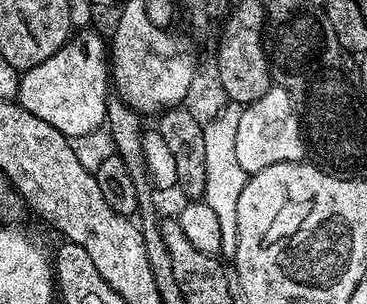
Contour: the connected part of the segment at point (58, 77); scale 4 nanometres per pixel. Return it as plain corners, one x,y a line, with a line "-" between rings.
84,28
73,33
67,44
42,64
20,74
20,86
16,98
20,106
34,116
46,120
58,132
75,136
88,134
92,126
101,125
107,115
110,95
106,42
92,31

